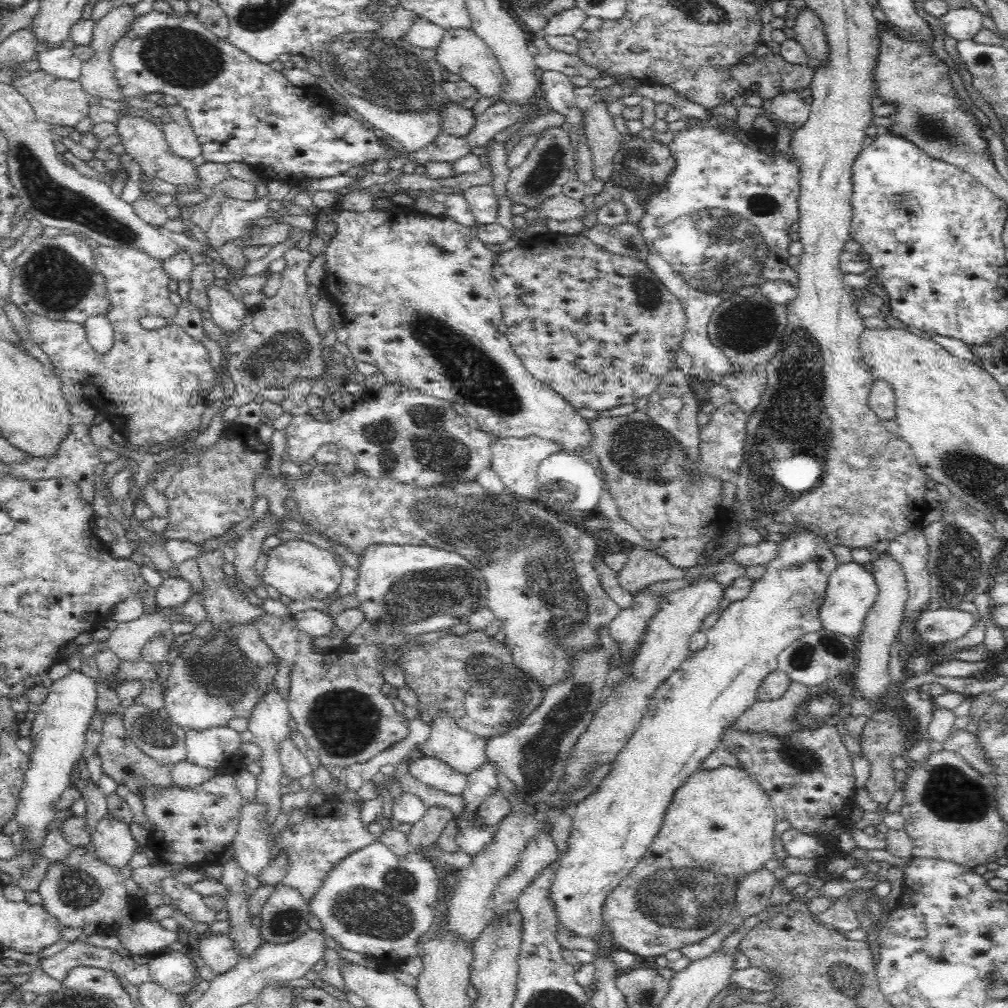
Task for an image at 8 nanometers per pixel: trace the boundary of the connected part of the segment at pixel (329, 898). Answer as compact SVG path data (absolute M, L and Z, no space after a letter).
M377 840L376 842L369 843L368 846L357 850L350 857L344 858L335 868L331 871L330 876L324 882L322 889L315 894L314 897L308 902L310 912L314 913L318 919L320 919L321 927L326 931L328 936L338 941L342 948L350 950L350 952L360 952L360 954L368 954L368 956L374 956L374 958L386 958L386 960L392 960L392 962L400 962L402 958L407 961L414 958L418 954L418 938L423 934L426 934L432 926L432 922L435 921L435 914L437 913L436 906L436 891L439 889L437 885L437 874L435 869L432 868L431 862L421 857L412 846L409 846L408 854L406 856L396 856L392 854L392 851Z

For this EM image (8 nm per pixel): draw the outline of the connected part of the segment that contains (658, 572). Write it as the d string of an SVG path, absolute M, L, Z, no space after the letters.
M632 544L626 564L618 571L617 579L624 592L634 594L652 583L682 580L688 569L676 569L662 556Z

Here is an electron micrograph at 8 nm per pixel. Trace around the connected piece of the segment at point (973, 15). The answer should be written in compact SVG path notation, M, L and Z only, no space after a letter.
M974 6L972 8L956 8L949 10L940 17L940 28L957 42L959 40L972 40L980 29L985 26L985 17Z

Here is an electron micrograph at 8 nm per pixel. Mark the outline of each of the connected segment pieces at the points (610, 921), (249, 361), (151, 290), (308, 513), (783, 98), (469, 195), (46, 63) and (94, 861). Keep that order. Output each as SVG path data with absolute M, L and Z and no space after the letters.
M720 766L690 775L673 792L664 822L652 845L630 874L605 898L603 922L609 928L613 942L650 963L654 957L662 956L668 950L700 942L724 927L735 905L739 878L764 868L766 862L773 858L776 823L768 793L743 769Z
M297 247L286 251L283 257L286 267L281 272L276 295L251 306L236 334L223 332L230 343L227 369L235 384L235 390L229 396L230 404L238 409L252 402L266 388L288 389L292 382L300 382L300 378L312 382L322 375L327 376L328 366L333 361L333 339L325 347L324 334L316 329L312 318L314 304L308 294L306 271L315 257Z
M98 246L93 250L93 260L99 272L104 276L108 298L111 299L111 308L108 309L106 320L110 321L114 334L112 349L106 355L100 355L88 343L84 325L50 320L49 318L29 316L24 318L34 341L46 356L52 361L55 376L58 376L63 386L64 398L68 404L84 402L95 404L100 413L103 413L116 431L132 445L150 447L179 439L186 432L190 432L200 424L202 413L207 409L206 396L214 386L214 368L210 365L208 350L191 338L182 327L176 323L159 326L157 329L147 330L140 324L144 316L174 318L178 307L170 301L170 279L162 269L163 262L154 259L136 249L112 248Z
M318 464L306 478L296 480L293 490L288 490L282 473L277 478L270 478L268 469L260 473L255 481L256 495L268 499L270 512L274 516L282 516L282 502L293 496L299 513L311 528L336 544L350 548L354 556L362 557L372 545L387 544L428 545L463 555L482 570L487 586L486 606L495 614L495 618L502 621L504 643L509 648L513 665L545 692L553 685L570 680L578 658L584 652L594 652L600 647L603 639L598 628L608 626L620 612L620 607L602 589L594 569L598 542L593 533L572 522L562 522L548 512L540 512L540 508L528 500L520 502L518 514L518 502L512 495L505 491L498 495L491 494L478 481L413 489L385 478L372 480L358 468L356 470L354 474L348 475L338 464Z
M788 90L772 99L766 99L762 108L772 113L776 120L794 126L794 130L804 126L811 111L811 105L808 105L796 90Z
M478 185L464 189L462 194L472 210L474 219L479 225L496 223L500 208L498 198L492 191L492 185Z
M56 47L46 52L38 52L33 66L56 78L79 80L82 63L70 49Z
M76 847L70 852L66 860L58 862L58 864L48 864L44 880L38 886L39 895L42 898L44 910L50 916L56 917L61 926L72 929L82 929L88 924L96 924L97 928L102 928L101 934L114 934L124 946L126 952L134 956L154 956L165 951L170 944L179 940L180 933L167 930L160 925L158 921L147 921L142 918L132 918L132 906L136 906L136 902L132 900L132 904L128 903L130 896L124 885L124 876L120 873L120 869L114 869L112 866L101 864L94 853L89 848Z

